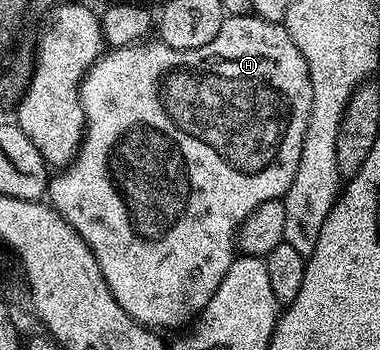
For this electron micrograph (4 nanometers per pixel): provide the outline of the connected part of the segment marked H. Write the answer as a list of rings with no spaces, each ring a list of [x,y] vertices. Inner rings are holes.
[[[247,16],[245,18],[223,17],[222,23],[220,24],[220,32],[212,40],[208,40],[208,44],[204,44],[204,48],[181,50],[180,48],[168,48],[168,44],[164,44],[160,40],[153,40],[154,42],[150,41],[151,40],[143,40],[141,42],[135,42],[133,46],[116,46],[107,49],[102,57],[96,59],[96,61],[90,65],[89,70],[87,70],[82,78],[81,86],[78,87],[84,116],[86,117],[86,130],[82,135],[82,147],[73,165],[63,169],[61,172],[55,173],[58,175],[56,175],[55,178],[53,175],[53,177],[49,179],[48,202],[49,205],[54,207],[55,212],[57,212],[57,214],[72,228],[76,228],[76,232],[80,237],[90,245],[90,251],[94,253],[96,264],[100,266],[100,272],[104,276],[104,280],[108,284],[108,288],[112,292],[116,304],[120,304],[120,308],[124,308],[124,312],[128,312],[128,316],[132,320],[136,320],[140,325],[151,330],[165,332],[165,330],[172,329],[173,326],[184,325],[186,321],[189,323],[191,319],[201,314],[202,310],[208,304],[208,300],[212,300],[212,292],[216,292],[216,288],[220,288],[220,280],[224,280],[228,268],[235,260],[236,239],[242,221],[244,221],[253,210],[260,208],[260,204],[264,204],[264,200],[282,198],[288,192],[288,188],[296,176],[296,168],[300,164],[300,148],[304,140],[304,132],[308,128],[308,116],[312,112],[312,80],[308,76],[308,64],[304,60],[304,56],[300,56],[300,48],[296,48],[292,36],[288,36],[285,25],[276,22],[265,22],[262,18],[257,16]]]

